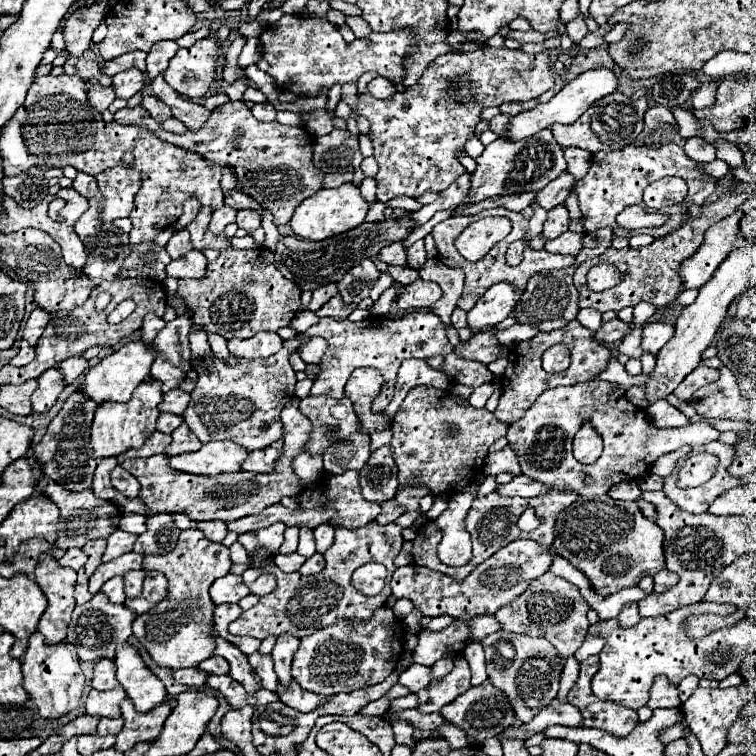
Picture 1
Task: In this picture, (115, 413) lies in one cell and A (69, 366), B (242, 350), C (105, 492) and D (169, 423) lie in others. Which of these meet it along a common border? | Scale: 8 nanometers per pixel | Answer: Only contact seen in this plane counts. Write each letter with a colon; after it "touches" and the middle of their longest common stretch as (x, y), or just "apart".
A: apart
B: apart
C: touches (108, 457)
D: touches (156, 421)

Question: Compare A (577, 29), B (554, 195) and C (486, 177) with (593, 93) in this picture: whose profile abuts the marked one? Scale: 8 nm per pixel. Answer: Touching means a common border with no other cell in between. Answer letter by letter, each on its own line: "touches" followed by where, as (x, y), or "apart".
A: apart
B: apart
C: touches (525, 137)

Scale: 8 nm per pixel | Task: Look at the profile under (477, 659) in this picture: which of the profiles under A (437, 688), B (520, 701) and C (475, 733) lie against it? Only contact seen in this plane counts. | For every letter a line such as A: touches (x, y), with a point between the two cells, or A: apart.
A: touches (468, 667)
B: touches (485, 659)
C: touches (479, 684)

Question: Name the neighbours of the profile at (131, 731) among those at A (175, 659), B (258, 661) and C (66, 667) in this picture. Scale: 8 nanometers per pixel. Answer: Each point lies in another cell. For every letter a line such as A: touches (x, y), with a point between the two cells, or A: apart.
A: apart
B: apart
C: apart

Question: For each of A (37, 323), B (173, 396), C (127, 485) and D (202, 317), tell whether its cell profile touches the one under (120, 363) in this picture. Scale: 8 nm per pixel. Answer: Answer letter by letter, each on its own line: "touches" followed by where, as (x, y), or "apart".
A: apart
B: apart
C: apart
D: apart

